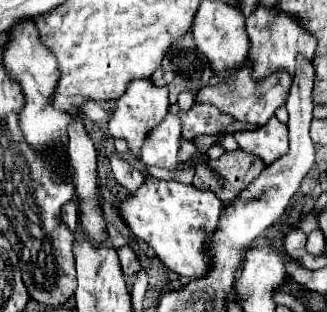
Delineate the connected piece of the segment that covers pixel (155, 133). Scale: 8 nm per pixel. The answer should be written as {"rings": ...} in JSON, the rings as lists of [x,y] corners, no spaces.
{"rings":[[[168,113],[158,127],[152,127],[146,133],[146,139],[140,149],[140,159],[146,165],[156,165],[172,169],[178,165],[178,145],[180,145],[180,119],[178,115]]]}

